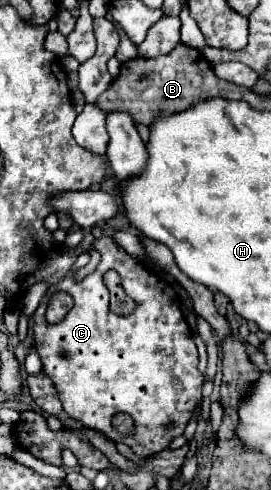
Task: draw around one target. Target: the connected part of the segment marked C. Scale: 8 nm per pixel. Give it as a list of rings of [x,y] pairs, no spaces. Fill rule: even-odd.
[[[106,234],[98,240],[94,240],[92,246],[102,256],[96,270],[92,274],[88,274],[84,280],[76,280],[78,262],[88,262],[88,254],[82,252],[76,258],[74,266],[70,268],[70,272],[64,276],[64,280],[60,284],[50,286],[46,296],[42,298],[38,310],[34,312],[34,346],[42,360],[42,368],[52,378],[52,382],[58,390],[58,396],[62,400],[64,412],[70,418],[82,422],[86,428],[102,432],[106,438],[110,438],[114,442],[128,444],[134,450],[134,454],[148,458],[148,456],[162,452],[164,448],[168,448],[170,440],[184,432],[198,402],[202,400],[204,374],[198,370],[198,350],[190,336],[186,318],[182,314],[180,300],[178,300],[174,288],[166,280],[158,278],[156,274],[150,274],[150,270],[144,264],[140,264],[132,256],[128,256]],[[108,270],[116,270],[120,274],[120,278],[122,278],[120,284],[122,284],[124,292],[138,304],[138,308],[130,316],[118,316],[118,314],[110,312],[110,302],[108,302],[110,292],[104,284],[104,272],[108,272]],[[56,292],[70,294],[74,300],[74,306],[64,316],[62,322],[50,324],[50,322],[46,322],[46,306],[48,306],[50,296]],[[118,412],[126,412],[134,418],[134,424],[136,424],[134,434],[122,436],[122,434],[114,432],[110,420]]]

